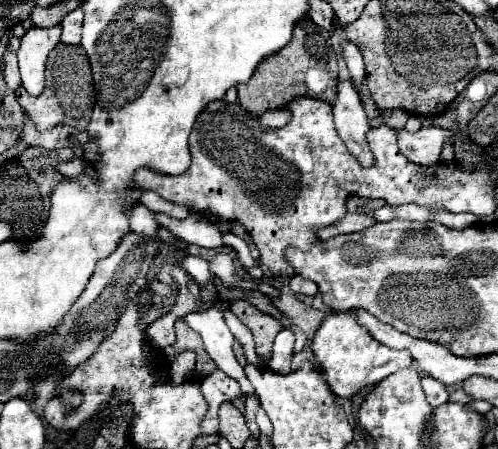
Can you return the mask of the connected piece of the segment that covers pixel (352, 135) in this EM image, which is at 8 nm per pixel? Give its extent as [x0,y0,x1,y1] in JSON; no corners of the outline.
[333,80,371,166]

